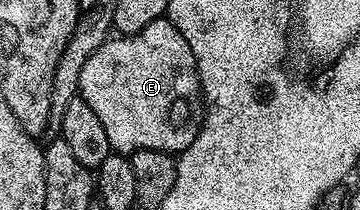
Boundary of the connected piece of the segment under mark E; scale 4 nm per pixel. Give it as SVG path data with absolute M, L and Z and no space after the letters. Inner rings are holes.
M166 16L153 19L153 23L149 23L144 29L136 33L112 36L101 47L97 47L97 51L93 51L93 55L89 55L89 59L85 59L85 65L81 67L78 96L83 97L85 103L89 103L89 107L93 107L93 112L97 114L97 120L100 121L101 127L105 127L105 135L109 135L112 150L124 155L136 153L139 149L152 149L153 151L165 151L172 155L178 155L189 147L189 143L199 134L199 128L203 125L203 111L205 108L203 88L199 82L195 56L189 47L189 43L185 43L185 35L181 35L181 31L177 31L177 27L172 21L167 20Z

